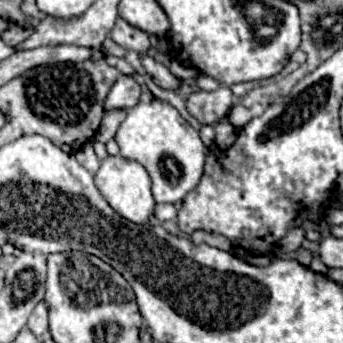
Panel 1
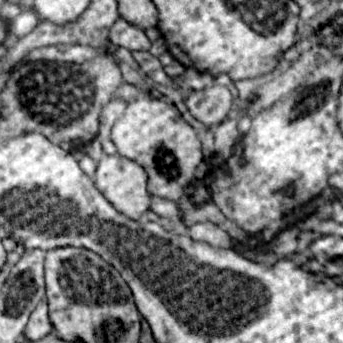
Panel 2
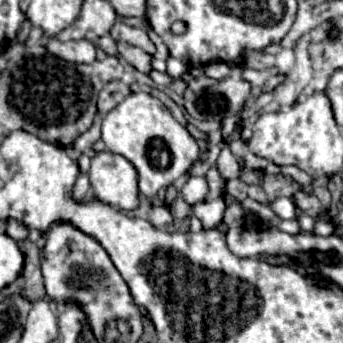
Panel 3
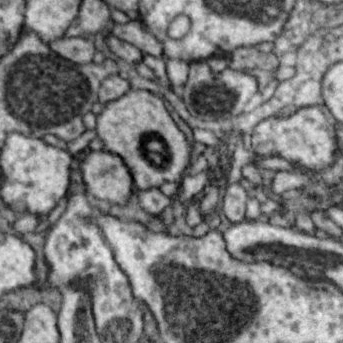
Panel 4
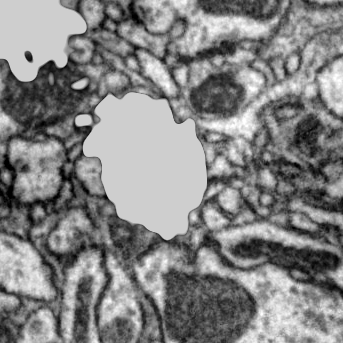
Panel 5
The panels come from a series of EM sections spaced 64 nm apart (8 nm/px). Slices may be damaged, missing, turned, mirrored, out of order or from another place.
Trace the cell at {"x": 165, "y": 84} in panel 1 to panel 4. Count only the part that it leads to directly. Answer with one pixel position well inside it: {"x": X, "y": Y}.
{"x": 125, "y": 51}

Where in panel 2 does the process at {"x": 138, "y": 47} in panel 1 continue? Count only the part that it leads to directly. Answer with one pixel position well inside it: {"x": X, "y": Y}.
{"x": 128, "y": 36}

